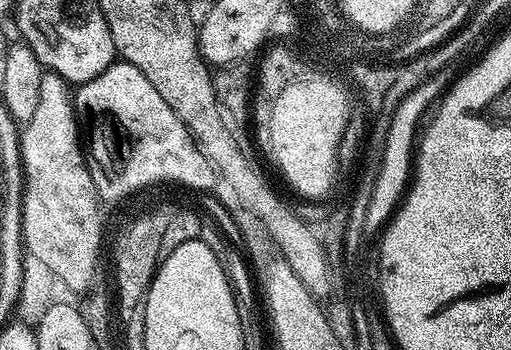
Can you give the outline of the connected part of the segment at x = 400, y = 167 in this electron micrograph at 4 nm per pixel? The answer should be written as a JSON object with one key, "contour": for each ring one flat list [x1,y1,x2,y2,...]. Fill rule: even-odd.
{"contour":[[448,68,438,70,438,74,434,74,426,82,422,82,422,86,418,86,415,90,409,94,408,98,403,101,401,106,403,107,403,115,397,117,397,129,389,130,392,134,390,146,387,150,388,160,383,159,378,169,377,178,375,180,375,188,372,190,372,196,370,203,367,206,367,221,374,224,380,215,383,218,388,218,393,215,397,204,401,201,401,198,407,191,411,176,412,176,412,160,404,160,404,152,407,152,410,156,414,152,414,137,417,135,416,123,420,120,420,115,428,108,428,103,439,101,441,97,447,93,450,87,450,74]]}

